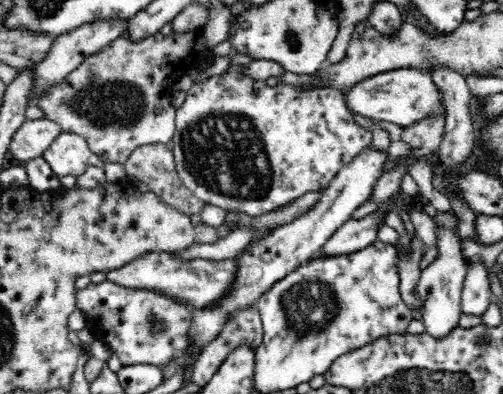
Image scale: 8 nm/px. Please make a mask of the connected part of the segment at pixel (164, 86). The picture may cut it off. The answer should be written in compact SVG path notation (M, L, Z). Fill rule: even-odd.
M200 29L194 30L193 32L187 31L186 33L172 32L167 36L164 36L160 31L157 31L155 34L138 41L131 41L127 35L123 35L122 37L117 38L117 40L113 40L113 42L107 44L105 48L99 50L99 52L95 53L93 56L89 56L81 66L71 71L71 74L69 74L63 82L59 82L57 86L51 86L51 88L47 90L47 94L43 94L43 96L33 104L39 106L45 115L44 118L55 122L61 128L62 132L71 132L72 134L83 136L87 141L91 152L101 156L101 159L104 162L120 162L121 164L124 164L129 158L129 155L138 146L151 143L161 143L166 145L171 143L176 130L176 108L171 105L172 95L175 92L173 85L178 77L191 70L196 64L198 65L199 60L206 62L209 56L209 49L203 42L204 37Z

